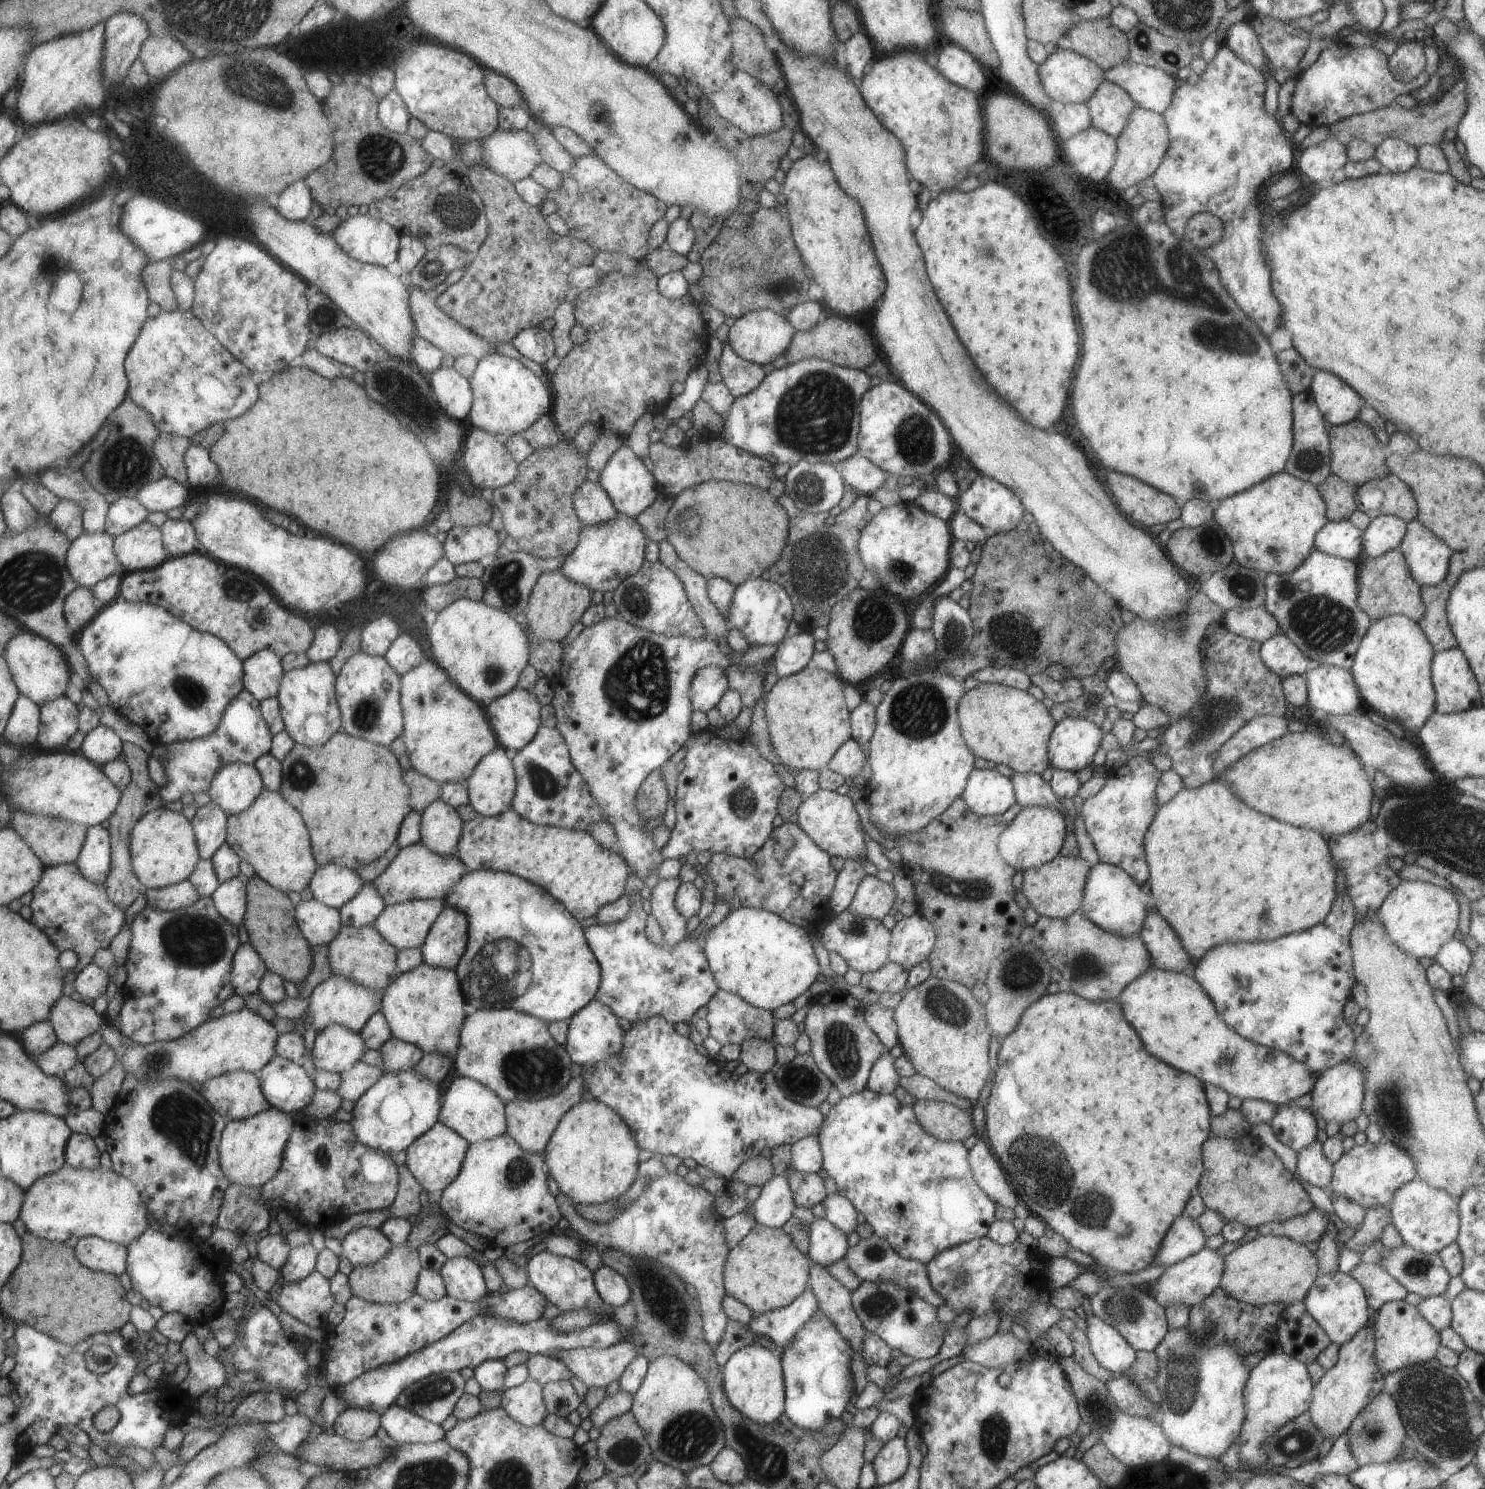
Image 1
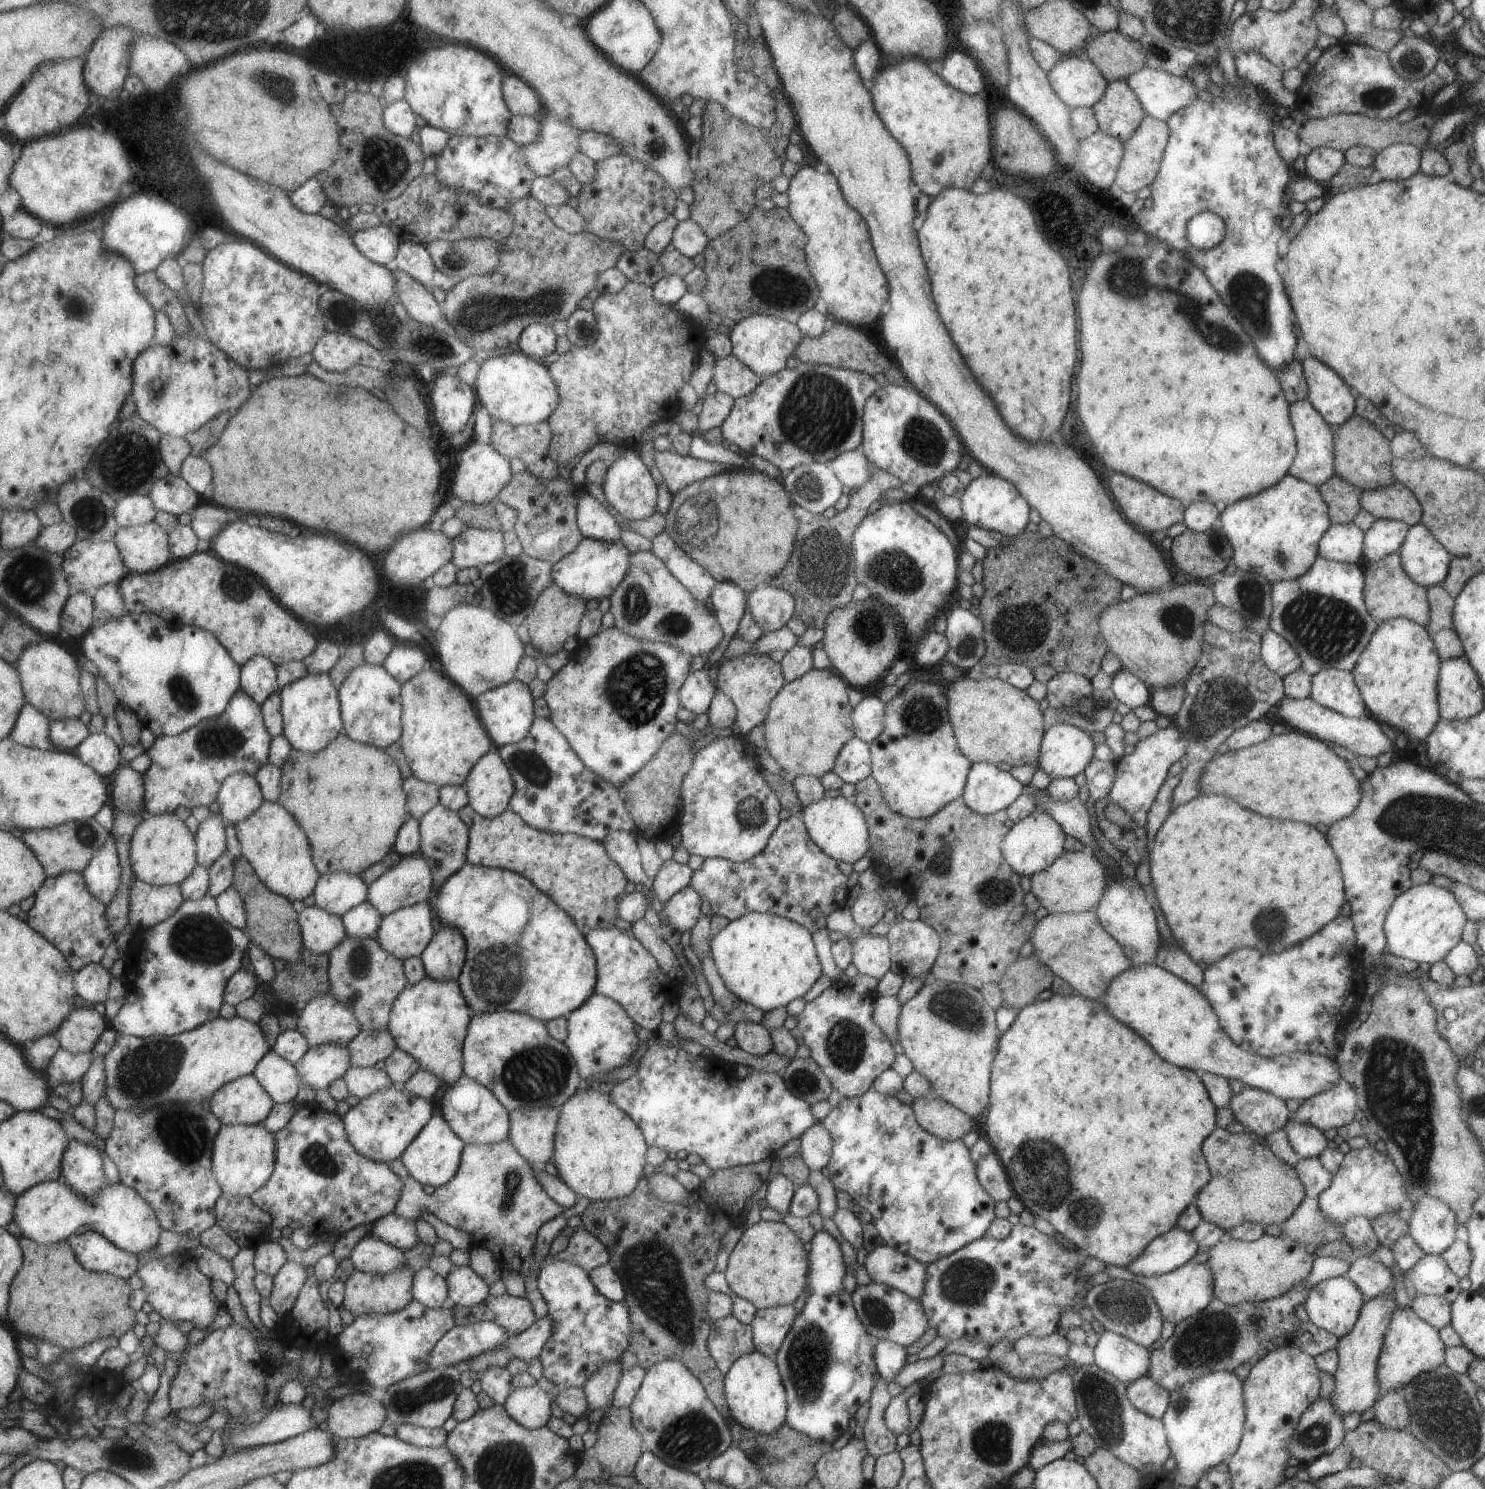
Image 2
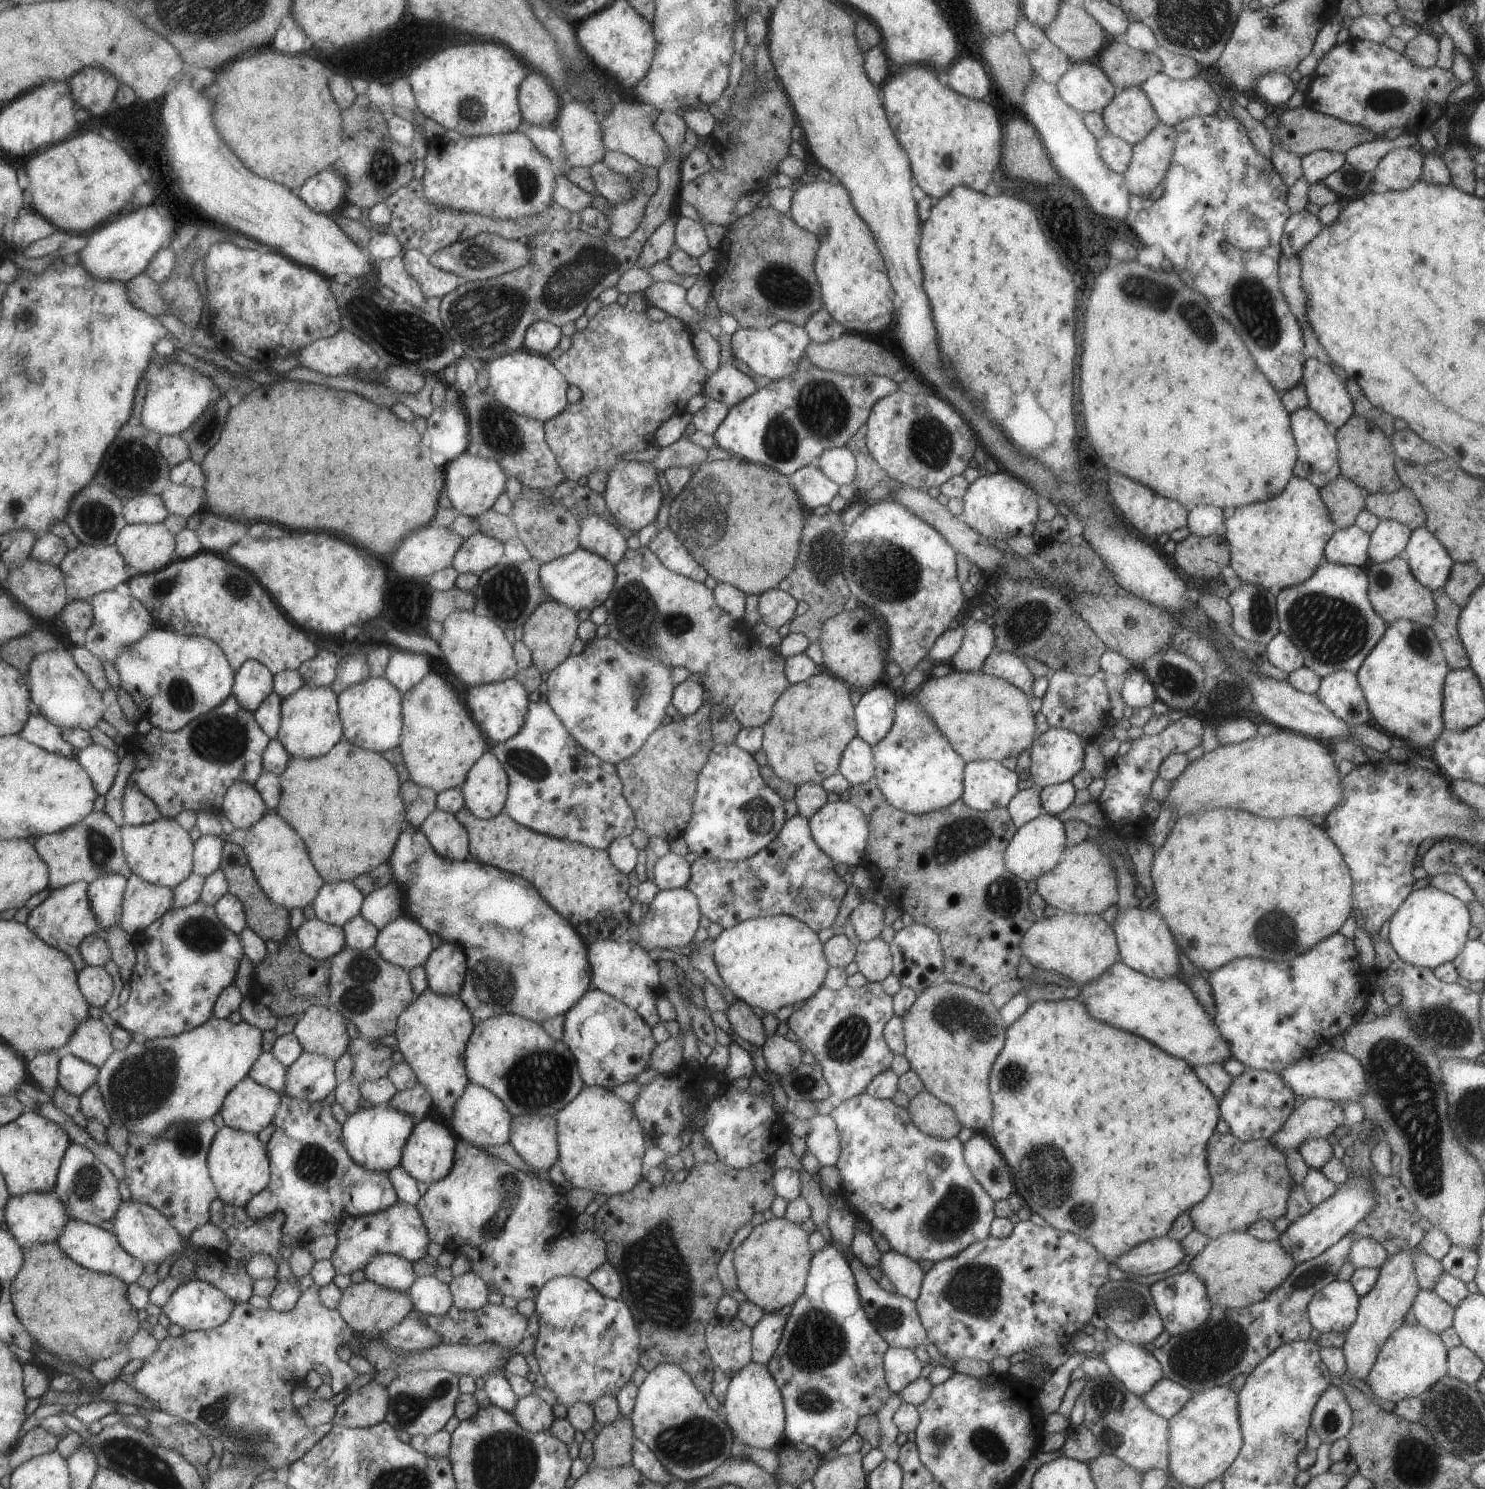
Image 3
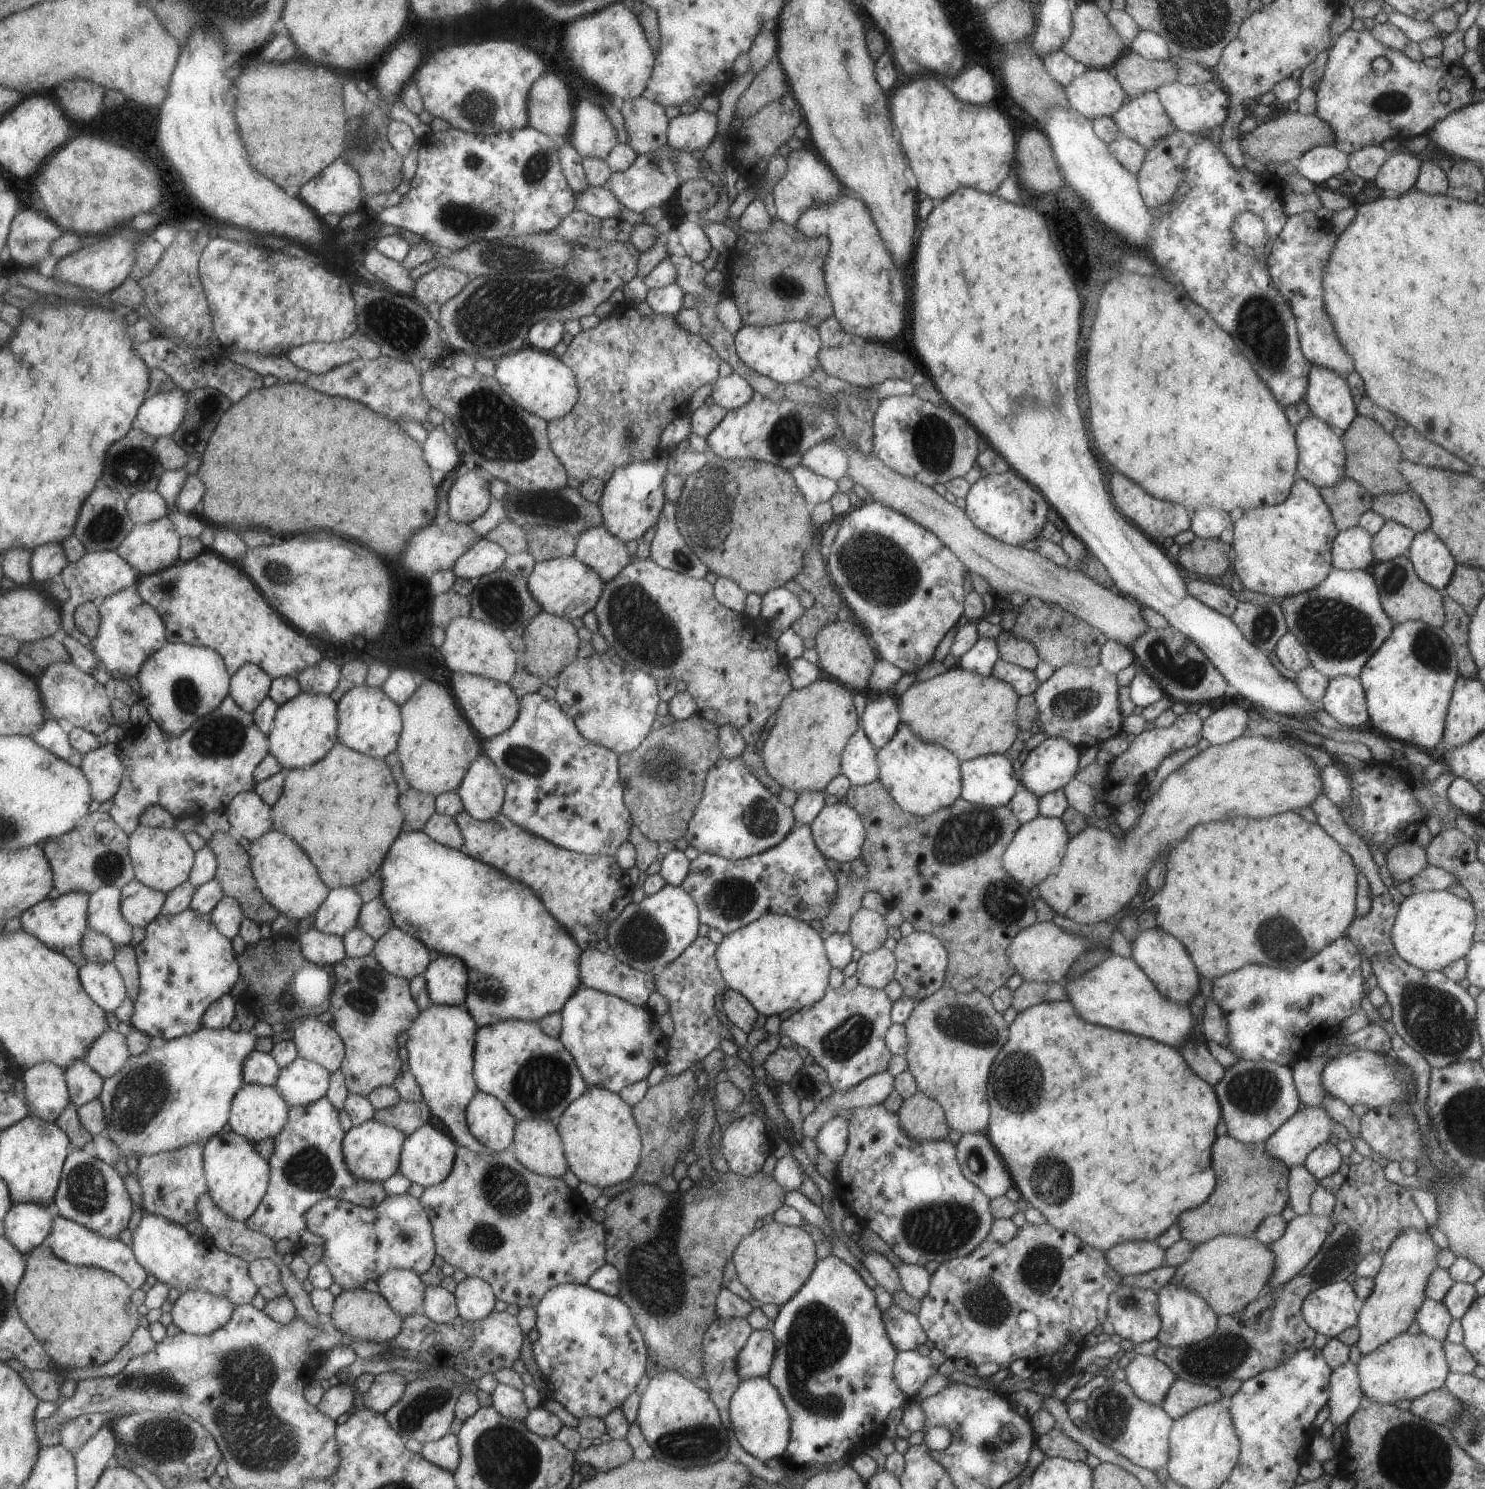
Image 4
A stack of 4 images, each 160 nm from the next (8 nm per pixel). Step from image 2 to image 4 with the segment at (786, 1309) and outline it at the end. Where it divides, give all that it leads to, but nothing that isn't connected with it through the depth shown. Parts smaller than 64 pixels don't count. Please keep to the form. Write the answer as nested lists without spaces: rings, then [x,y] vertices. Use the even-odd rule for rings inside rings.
[[[752,1330],[745,1345],[735,1356],[739,1381],[767,1377],[775,1355],[775,1340],[771,1330]]]

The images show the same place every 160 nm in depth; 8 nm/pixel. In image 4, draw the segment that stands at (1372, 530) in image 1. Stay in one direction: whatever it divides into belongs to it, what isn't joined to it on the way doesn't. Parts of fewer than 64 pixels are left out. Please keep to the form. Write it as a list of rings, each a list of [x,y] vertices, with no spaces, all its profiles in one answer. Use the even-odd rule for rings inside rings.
[[[1385,520],[1371,538],[1371,554],[1377,562],[1386,562],[1407,555],[1414,533],[1396,521]]]

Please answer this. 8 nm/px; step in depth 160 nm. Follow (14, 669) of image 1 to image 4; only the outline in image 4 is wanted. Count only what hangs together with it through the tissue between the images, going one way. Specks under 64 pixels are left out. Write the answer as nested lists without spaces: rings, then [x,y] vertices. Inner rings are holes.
[[[57,662],[51,664],[41,679],[37,680],[41,690],[41,700],[53,718],[70,728],[80,727],[93,732],[95,735],[103,734],[109,730],[113,722],[111,704],[107,688],[97,681],[91,674],[83,671],[71,662]]]

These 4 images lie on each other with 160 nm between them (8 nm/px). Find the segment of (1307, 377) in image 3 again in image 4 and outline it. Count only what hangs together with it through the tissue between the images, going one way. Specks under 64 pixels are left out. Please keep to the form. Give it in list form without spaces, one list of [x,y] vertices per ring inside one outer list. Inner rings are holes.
[[[1310,364],[1304,402],[1310,415],[1341,433],[1357,415],[1350,390],[1344,380],[1327,368]]]

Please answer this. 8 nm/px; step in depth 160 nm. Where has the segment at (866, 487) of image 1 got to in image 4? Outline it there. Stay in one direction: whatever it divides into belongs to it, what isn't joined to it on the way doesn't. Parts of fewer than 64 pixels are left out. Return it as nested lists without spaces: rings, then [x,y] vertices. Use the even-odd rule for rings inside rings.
[[[819,442],[801,456],[800,466],[809,468],[811,472],[837,482],[843,476],[847,477],[847,454],[835,446],[835,442]]]

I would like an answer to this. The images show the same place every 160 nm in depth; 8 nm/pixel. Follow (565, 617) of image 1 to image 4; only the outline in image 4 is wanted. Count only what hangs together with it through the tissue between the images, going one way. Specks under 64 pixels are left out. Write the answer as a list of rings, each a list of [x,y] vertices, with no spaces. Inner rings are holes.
[[[540,610],[523,628],[522,640],[525,652],[523,652],[520,664],[529,674],[537,676],[542,682],[548,678],[557,677],[557,674],[563,670],[563,666],[576,658],[577,650],[579,650],[579,638],[571,621],[555,614],[548,614],[545,610]]]

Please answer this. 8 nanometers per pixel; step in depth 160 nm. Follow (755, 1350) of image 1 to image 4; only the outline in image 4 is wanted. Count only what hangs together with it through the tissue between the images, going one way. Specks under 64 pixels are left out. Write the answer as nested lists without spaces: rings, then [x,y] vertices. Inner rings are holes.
[[[765,1377],[741,1380],[729,1400],[728,1412],[735,1439],[747,1454],[762,1463],[781,1458],[789,1443],[789,1416],[777,1390]]]

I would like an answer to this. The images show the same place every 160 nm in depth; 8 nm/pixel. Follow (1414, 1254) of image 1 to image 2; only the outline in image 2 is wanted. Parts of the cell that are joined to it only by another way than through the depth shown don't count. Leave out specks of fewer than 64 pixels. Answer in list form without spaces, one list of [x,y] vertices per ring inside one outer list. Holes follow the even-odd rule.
[[[1424,1254],[1404,1273],[1404,1281],[1416,1294],[1441,1296],[1451,1303],[1460,1292],[1458,1279],[1440,1255]]]

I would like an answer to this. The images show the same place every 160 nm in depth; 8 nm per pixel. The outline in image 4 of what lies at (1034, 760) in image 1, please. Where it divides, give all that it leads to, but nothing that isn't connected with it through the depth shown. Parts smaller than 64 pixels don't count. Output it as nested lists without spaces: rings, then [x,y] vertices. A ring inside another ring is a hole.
[[[955,665],[929,680],[923,682],[916,680],[896,699],[902,724],[907,724],[922,742],[945,748],[961,762],[981,756],[1007,753],[1014,740],[1020,735],[1015,724],[1018,698],[1017,692],[1007,682],[997,680],[992,675],[980,676]]]

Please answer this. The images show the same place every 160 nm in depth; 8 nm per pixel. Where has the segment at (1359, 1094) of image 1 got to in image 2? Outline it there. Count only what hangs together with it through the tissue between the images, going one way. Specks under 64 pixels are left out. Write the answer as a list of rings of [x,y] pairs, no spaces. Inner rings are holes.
[[[1339,1078],[1329,1090],[1301,1102],[1290,1118],[1295,1122],[1311,1124],[1321,1131],[1330,1128],[1342,1130],[1354,1121],[1358,1108],[1355,1090],[1343,1078]]]

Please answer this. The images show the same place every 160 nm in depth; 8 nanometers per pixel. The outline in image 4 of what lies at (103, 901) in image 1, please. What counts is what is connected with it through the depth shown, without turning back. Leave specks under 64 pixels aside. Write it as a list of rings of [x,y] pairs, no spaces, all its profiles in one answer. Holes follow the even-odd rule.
[[[71,892],[60,895],[55,900],[45,900],[32,909],[27,910],[21,916],[22,930],[27,930],[39,938],[41,942],[47,944],[51,950],[60,951],[80,968],[88,964],[85,954],[83,954],[83,938],[89,932],[89,904],[90,895],[87,892]]]

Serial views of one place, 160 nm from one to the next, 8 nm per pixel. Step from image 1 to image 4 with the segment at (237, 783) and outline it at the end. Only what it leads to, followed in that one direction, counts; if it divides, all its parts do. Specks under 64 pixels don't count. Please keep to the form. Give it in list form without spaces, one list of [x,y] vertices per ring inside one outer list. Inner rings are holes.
[[[254,791],[239,792],[223,811],[229,825],[239,836],[250,842],[272,828],[272,808]]]

